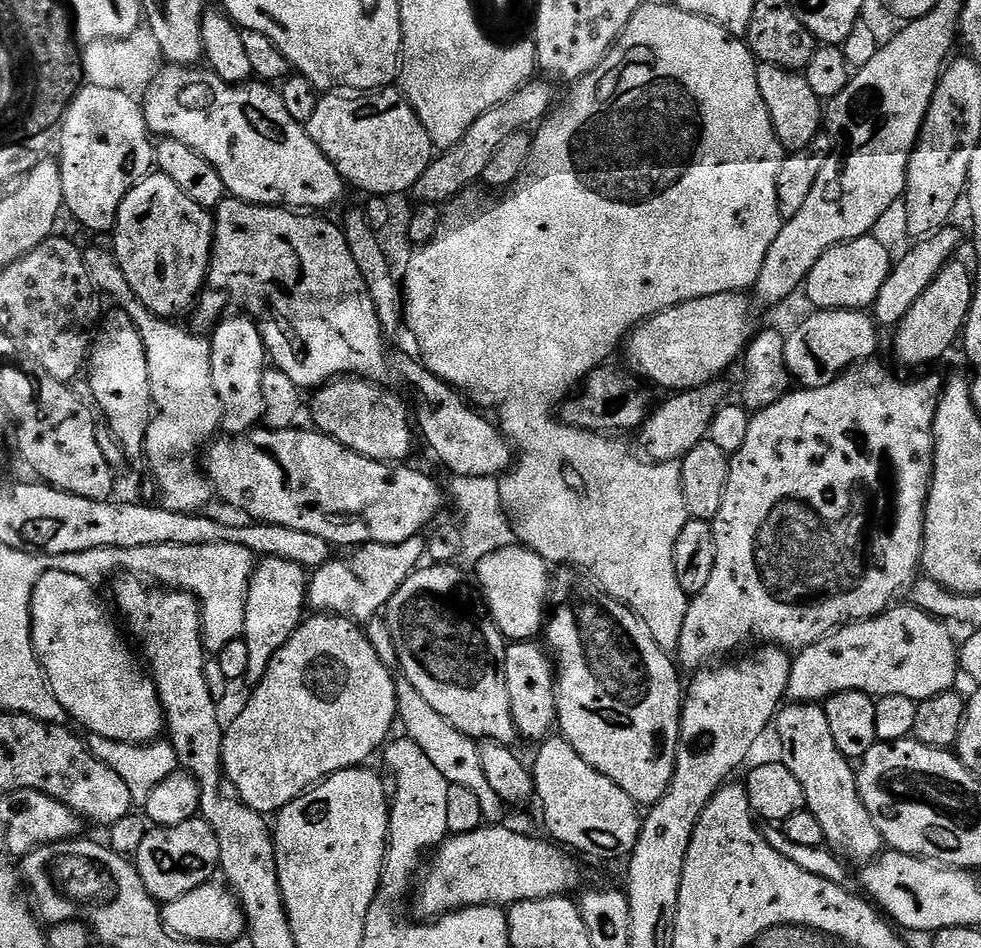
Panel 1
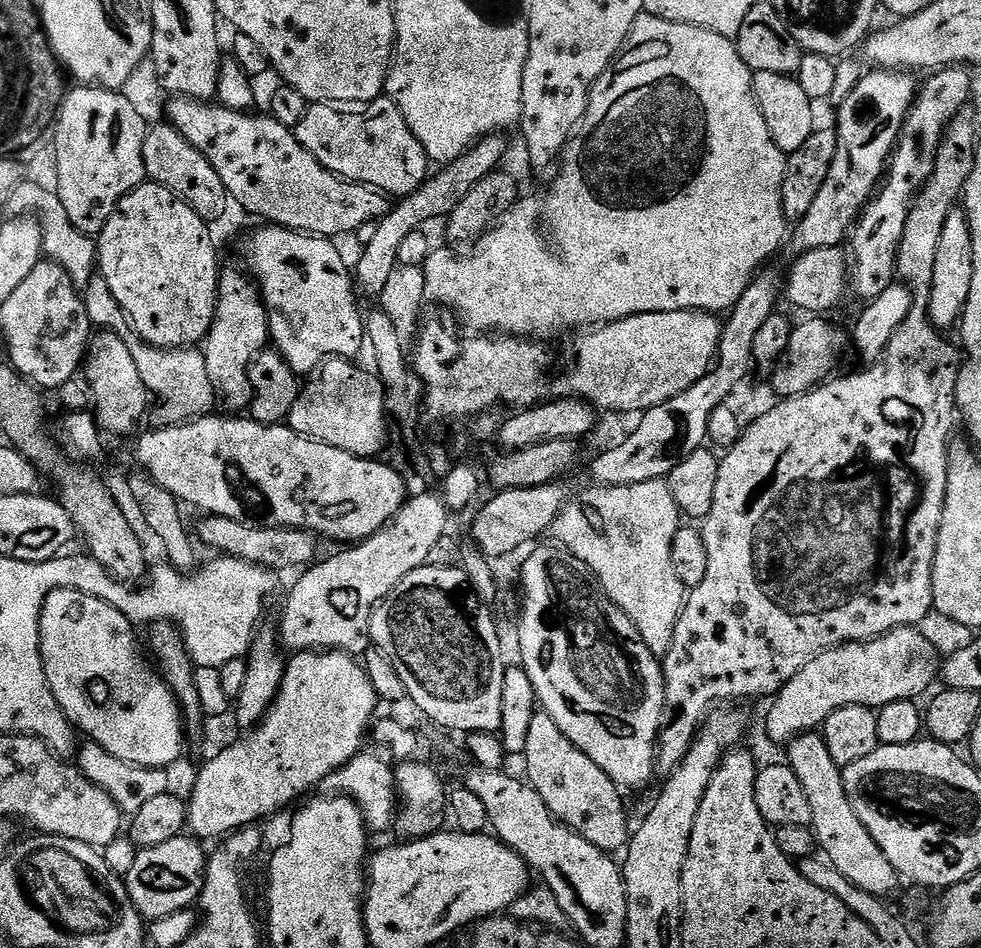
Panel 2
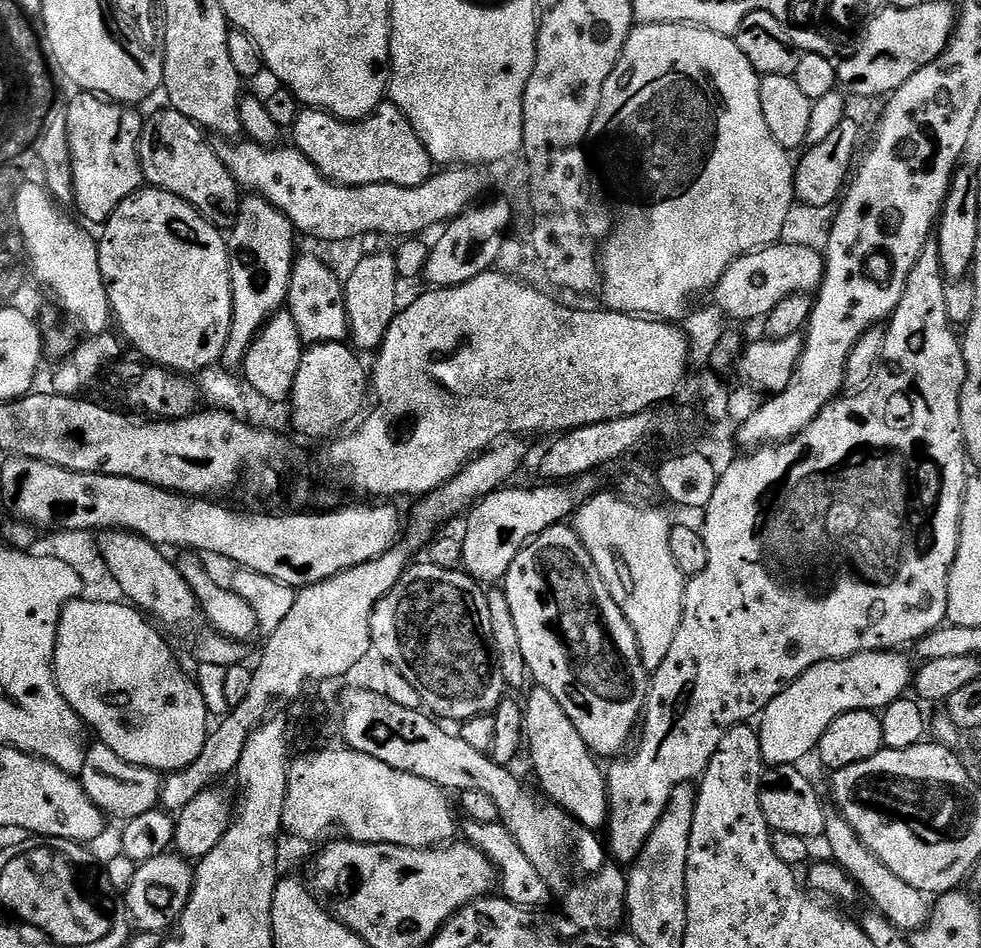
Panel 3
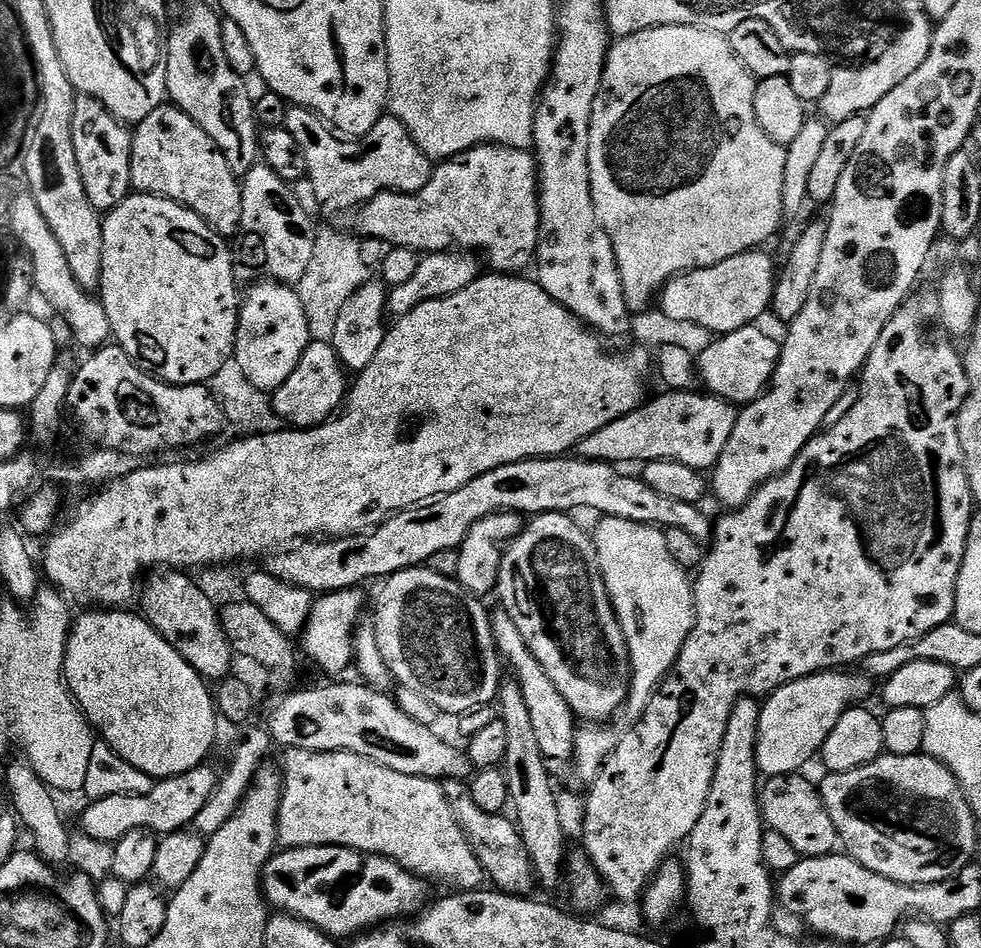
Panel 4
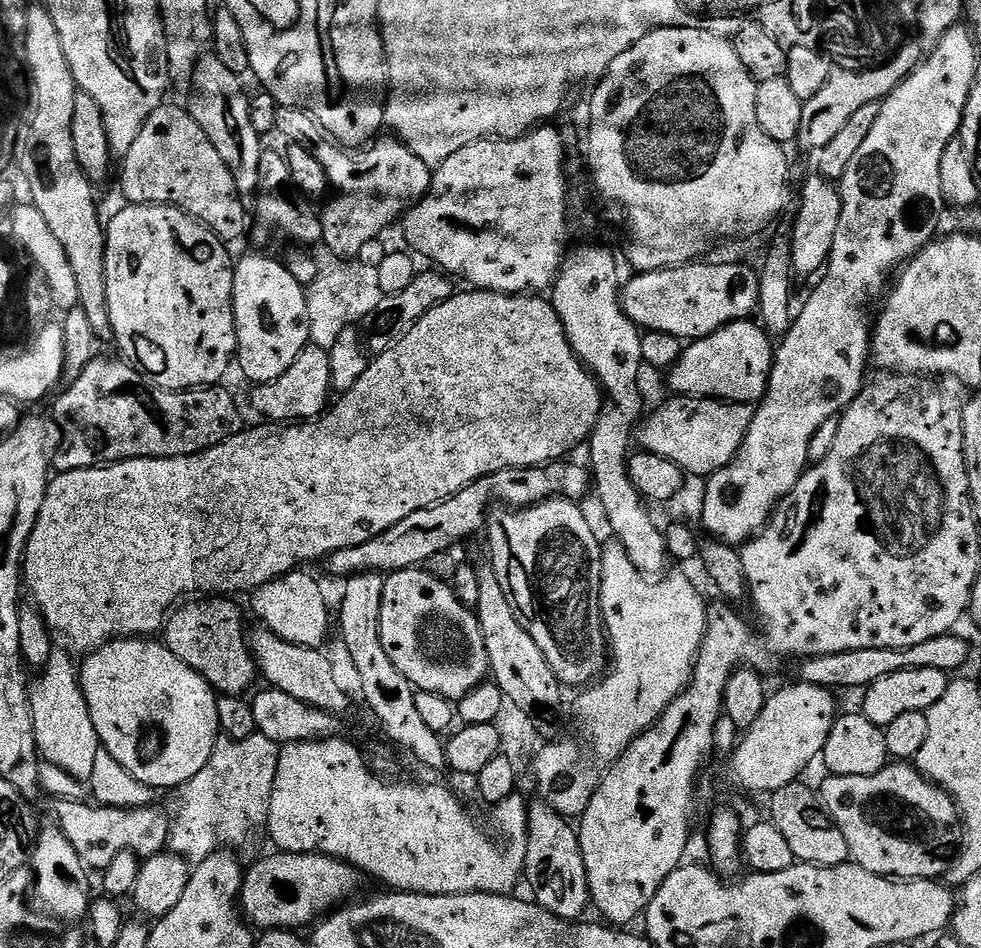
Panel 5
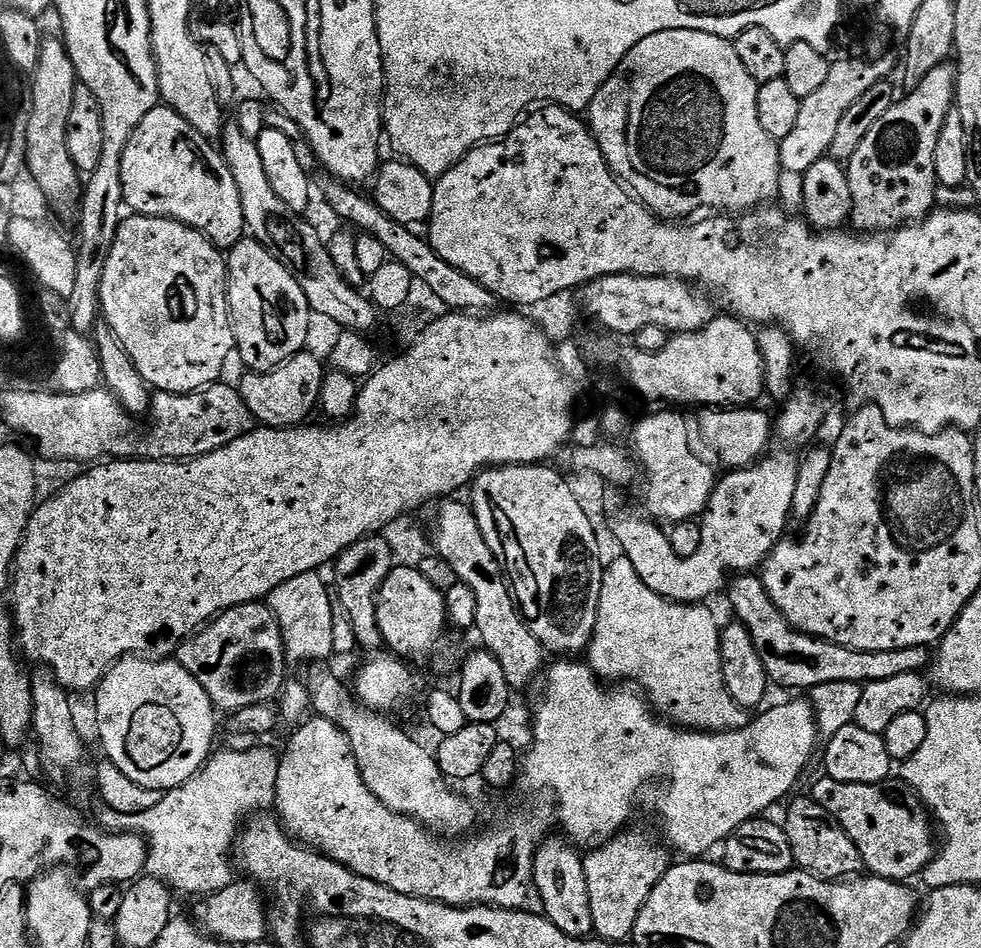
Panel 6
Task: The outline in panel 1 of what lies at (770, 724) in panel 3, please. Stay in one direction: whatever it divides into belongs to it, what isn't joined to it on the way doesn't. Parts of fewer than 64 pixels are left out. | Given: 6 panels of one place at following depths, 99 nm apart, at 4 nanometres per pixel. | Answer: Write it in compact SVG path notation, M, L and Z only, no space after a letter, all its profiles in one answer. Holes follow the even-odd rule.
M893 606L872 620L862 620L858 624L846 624L822 637L818 642L799 649L795 653L787 699L792 702L823 702L834 694L842 694L846 690L865 692L866 695L879 698L890 694L902 694L902 698L910 698L917 702L926 698L934 698L943 692L953 691L952 684L960 672L960 657L957 641L952 641L948 633L949 625L923 612L915 606L899 608Z

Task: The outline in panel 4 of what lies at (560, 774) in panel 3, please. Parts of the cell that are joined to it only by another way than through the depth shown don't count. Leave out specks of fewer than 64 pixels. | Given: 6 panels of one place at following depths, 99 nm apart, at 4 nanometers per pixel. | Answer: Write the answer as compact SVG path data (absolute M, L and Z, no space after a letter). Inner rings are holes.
M503 610L493 611L491 618L496 649L500 651L507 667L509 664L516 671L514 679L520 684L522 695L526 700L526 707L530 710L531 725L534 726L535 738L539 743L542 758L552 770L564 768L567 764L569 767L576 749L578 727L578 720L572 707L568 705L566 698L562 698L562 694L558 694L558 686L554 686L554 682L550 682L550 678L546 675L546 670L542 670L538 658L534 658L530 646L526 646L526 638L522 638L518 626L514 626L514 618L510 618L510 614Z

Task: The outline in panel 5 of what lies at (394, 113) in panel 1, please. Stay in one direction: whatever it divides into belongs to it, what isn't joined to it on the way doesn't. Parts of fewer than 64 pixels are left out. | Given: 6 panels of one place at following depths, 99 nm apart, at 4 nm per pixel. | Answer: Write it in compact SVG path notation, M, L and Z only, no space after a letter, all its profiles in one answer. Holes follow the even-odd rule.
M283 106L278 107L276 132L279 135L284 135L286 141L308 150L322 164L331 191L334 194L336 191L336 197L325 208L322 208L320 221L324 235L323 247L332 251L340 259L355 261L366 242L381 239L385 235L383 232L395 220L397 223L416 201L422 199L423 196L427 196L432 190L433 169L426 162L422 162L422 158L418 158L418 154L411 152L399 138L391 138L392 140L377 138L363 150L349 150L347 147L329 139L324 127L309 112L301 108L286 108Z

